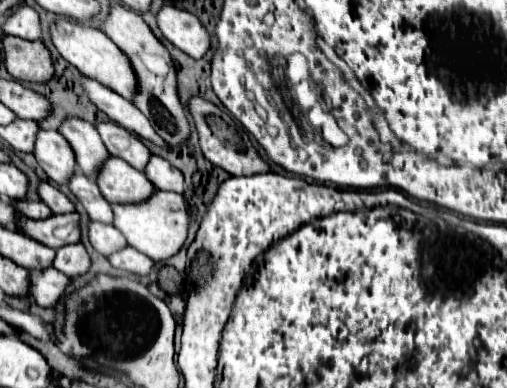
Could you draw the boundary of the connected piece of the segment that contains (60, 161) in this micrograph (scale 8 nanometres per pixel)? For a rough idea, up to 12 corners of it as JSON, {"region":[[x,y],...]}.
{"region":[[56,130],[34,140],[38,166],[56,184],[74,172],[74,154]]}

